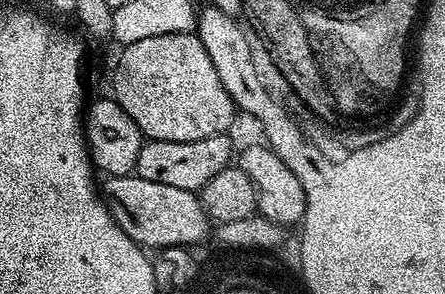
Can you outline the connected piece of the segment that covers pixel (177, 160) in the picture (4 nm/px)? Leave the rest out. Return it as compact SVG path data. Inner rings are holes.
M221 133L220 135L208 135L208 139L196 139L184 143L147 140L140 151L137 176L149 179L152 183L165 183L168 187L180 187L189 193L200 191L206 186L208 179L220 175L220 171L224 171L231 164L236 148L234 149L230 139L232 139L230 133Z

